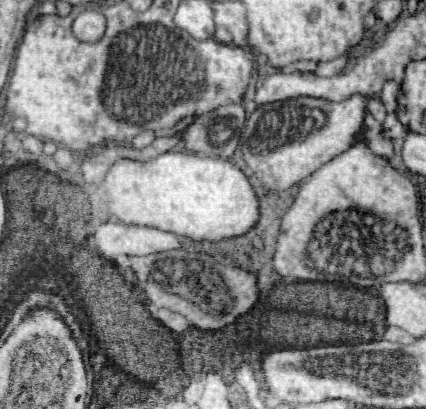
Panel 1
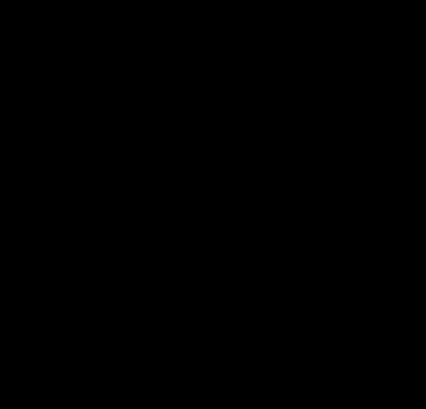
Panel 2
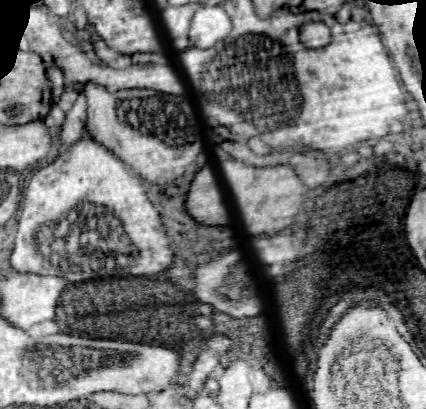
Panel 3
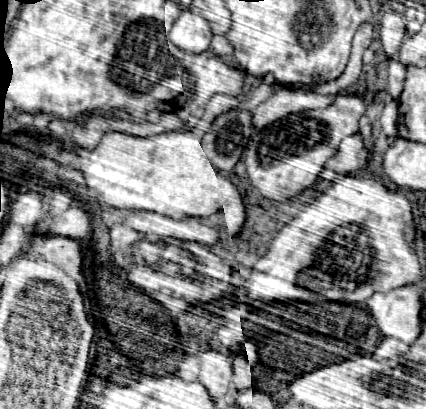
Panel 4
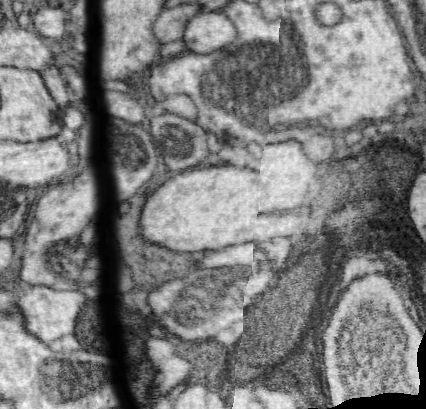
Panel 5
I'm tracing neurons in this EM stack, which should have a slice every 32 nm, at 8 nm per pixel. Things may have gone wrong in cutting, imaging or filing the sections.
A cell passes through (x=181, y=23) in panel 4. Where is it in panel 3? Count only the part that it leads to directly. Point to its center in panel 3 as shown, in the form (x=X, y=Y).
(x=212, y=24)

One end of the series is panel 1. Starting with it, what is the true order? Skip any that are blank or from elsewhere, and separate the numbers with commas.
1, 3, 5, 4

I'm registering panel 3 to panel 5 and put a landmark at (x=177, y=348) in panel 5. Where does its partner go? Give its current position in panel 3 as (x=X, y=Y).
(x=223, y=323)

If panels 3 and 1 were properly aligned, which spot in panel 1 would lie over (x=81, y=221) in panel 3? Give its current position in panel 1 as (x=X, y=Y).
(x=358, y=226)

